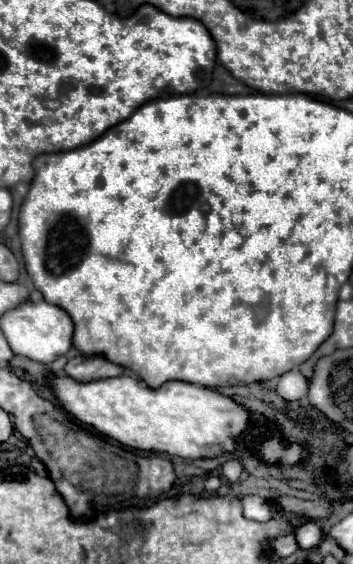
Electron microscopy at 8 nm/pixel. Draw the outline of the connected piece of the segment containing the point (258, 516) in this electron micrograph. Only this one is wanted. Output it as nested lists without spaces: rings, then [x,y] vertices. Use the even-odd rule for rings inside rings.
[[[244,496],[242,498],[242,508],[244,508],[244,516],[256,522],[268,522],[272,518],[270,512],[270,502],[260,498],[260,496]]]

